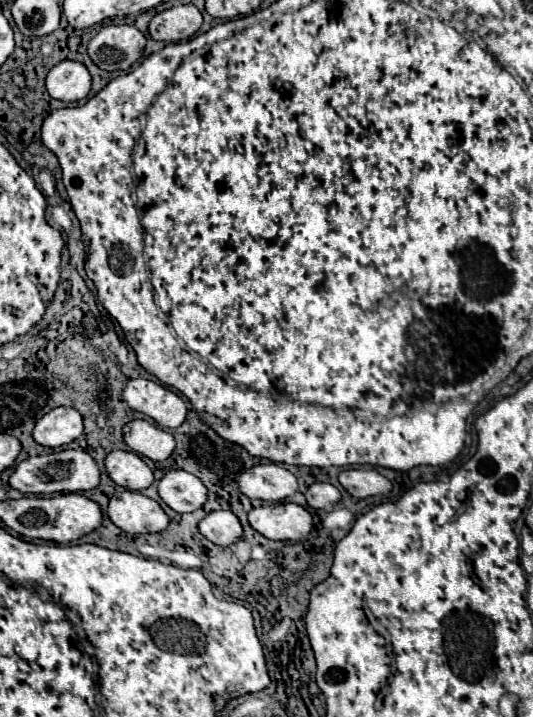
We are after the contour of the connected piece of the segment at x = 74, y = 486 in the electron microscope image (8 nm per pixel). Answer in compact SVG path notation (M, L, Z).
M66 449L50 455L36 455L28 457L18 463L8 479L8 485L20 493L34 493L34 495L50 495L50 493L78 493L94 489L100 483L100 471L94 459L86 451Z

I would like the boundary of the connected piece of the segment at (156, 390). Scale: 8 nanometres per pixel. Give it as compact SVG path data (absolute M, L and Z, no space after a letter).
M130 379L124 387L122 397L132 409L152 417L164 429L180 427L186 419L186 403L162 383L148 379Z

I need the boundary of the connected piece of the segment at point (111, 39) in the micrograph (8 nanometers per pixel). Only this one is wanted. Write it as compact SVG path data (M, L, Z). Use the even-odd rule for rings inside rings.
M108 25L88 43L88 55L104 71L130 69L144 51L146 39L132 25Z

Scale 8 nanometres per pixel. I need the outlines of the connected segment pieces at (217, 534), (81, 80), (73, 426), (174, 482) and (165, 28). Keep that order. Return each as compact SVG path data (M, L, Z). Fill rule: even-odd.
M212 511L198 523L200 533L216 545L232 545L242 535L242 525L232 511Z
M62 61L46 75L46 89L52 99L76 103L90 93L90 73L78 61Z
M56 407L36 423L32 439L38 445L54 449L78 439L82 429L82 415L74 407Z
M182 469L168 471L158 483L160 499L176 513L192 513L206 503L204 483Z
M178 5L156 13L150 21L148 33L156 41L184 41L190 39L202 25L202 13L194 5Z

